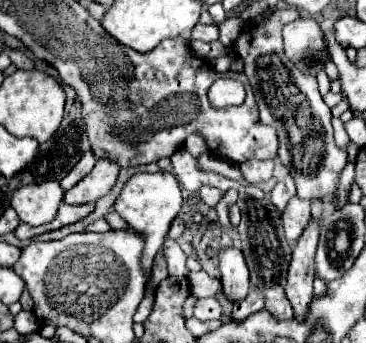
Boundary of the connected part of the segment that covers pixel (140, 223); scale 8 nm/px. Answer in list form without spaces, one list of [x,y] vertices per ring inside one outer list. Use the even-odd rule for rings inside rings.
[[[136,173],[130,177],[130,181],[124,185],[120,197],[116,199],[116,213],[120,213],[128,225],[136,231],[142,231],[146,235],[146,245],[142,251],[142,271],[148,275],[146,277],[146,295],[142,299],[142,303],[136,309],[134,321],[142,323],[146,321],[146,317],[152,311],[154,305],[154,293],[150,291],[150,281],[152,281],[152,259],[158,253],[158,249],[162,247],[164,235],[168,233],[172,221],[176,219],[178,211],[182,207],[182,193],[180,193],[180,183],[176,181],[176,177],[172,173]]]

